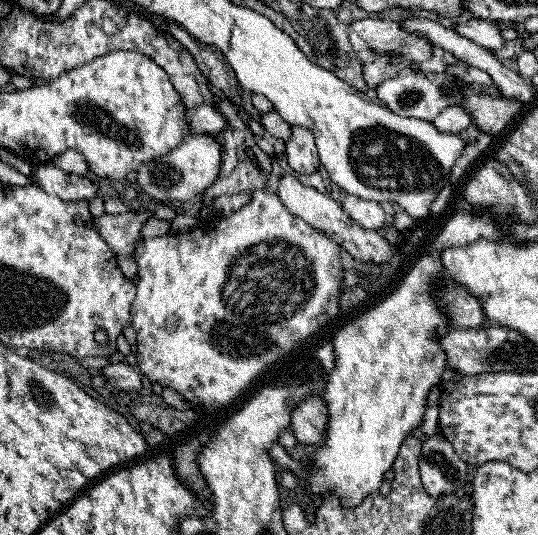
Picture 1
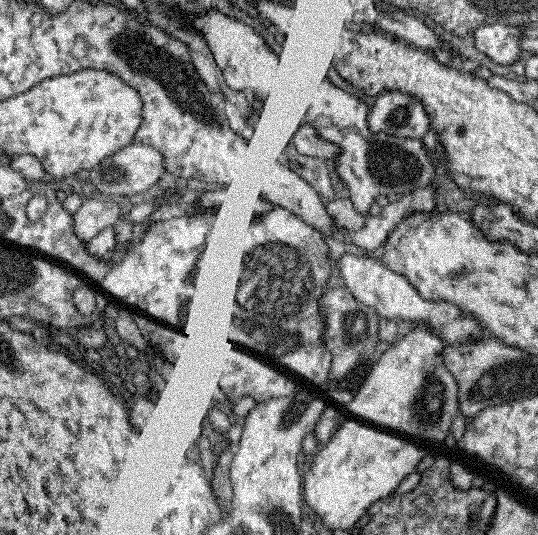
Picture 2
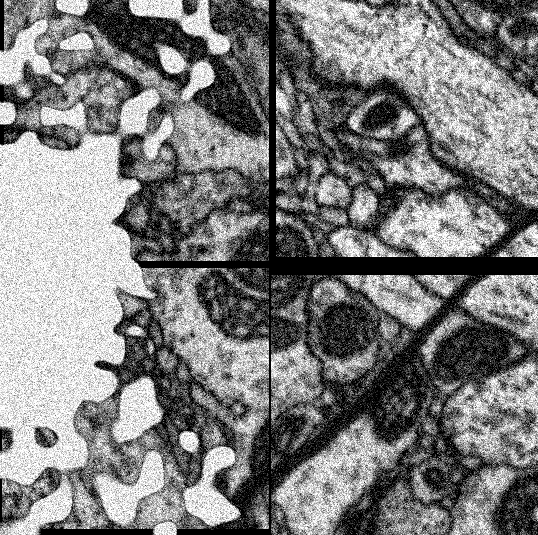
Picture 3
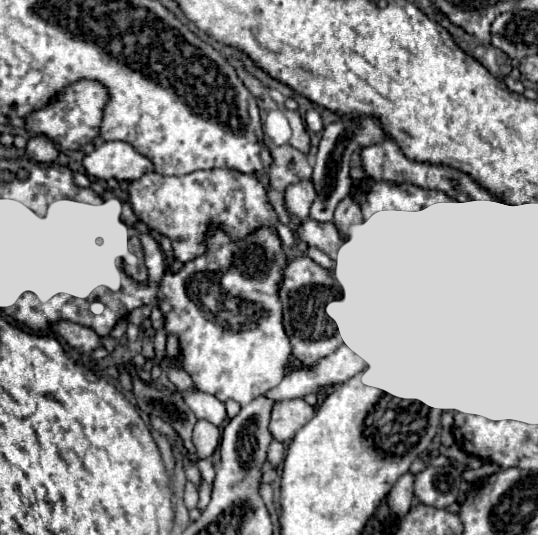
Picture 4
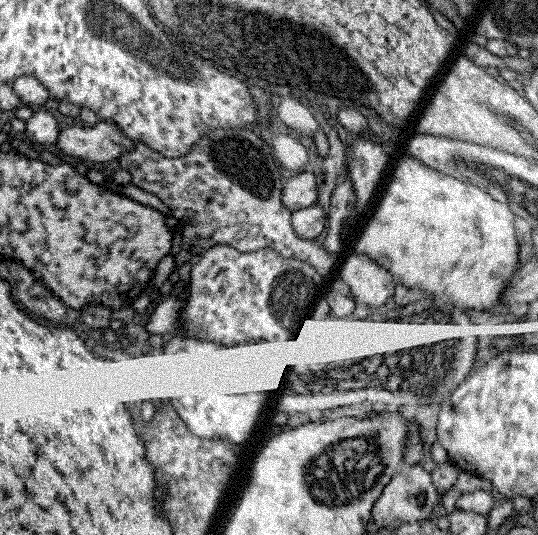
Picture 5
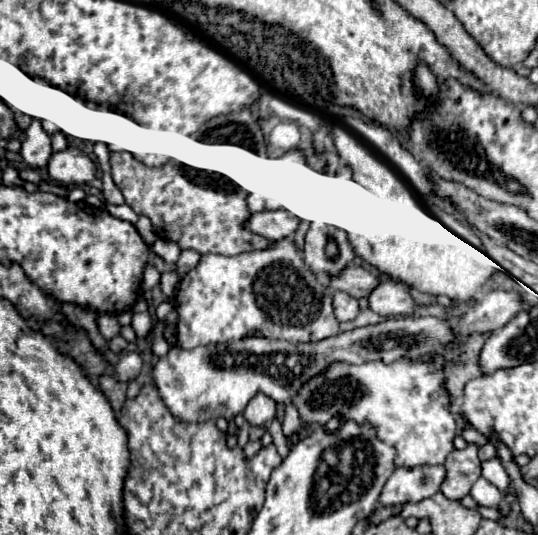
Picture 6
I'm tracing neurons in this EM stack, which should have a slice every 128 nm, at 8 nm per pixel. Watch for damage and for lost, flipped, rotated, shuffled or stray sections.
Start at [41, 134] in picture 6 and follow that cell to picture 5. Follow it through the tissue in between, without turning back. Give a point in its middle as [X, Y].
[42, 127]

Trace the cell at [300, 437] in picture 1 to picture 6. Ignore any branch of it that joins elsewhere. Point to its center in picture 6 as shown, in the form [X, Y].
[261, 410]

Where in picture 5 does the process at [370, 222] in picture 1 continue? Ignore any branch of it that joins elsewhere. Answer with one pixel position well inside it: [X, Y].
[298, 193]

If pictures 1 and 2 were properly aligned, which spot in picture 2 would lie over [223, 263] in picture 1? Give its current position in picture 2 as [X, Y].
[188, 251]

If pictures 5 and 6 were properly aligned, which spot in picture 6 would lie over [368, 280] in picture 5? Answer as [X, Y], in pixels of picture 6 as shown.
[377, 284]

